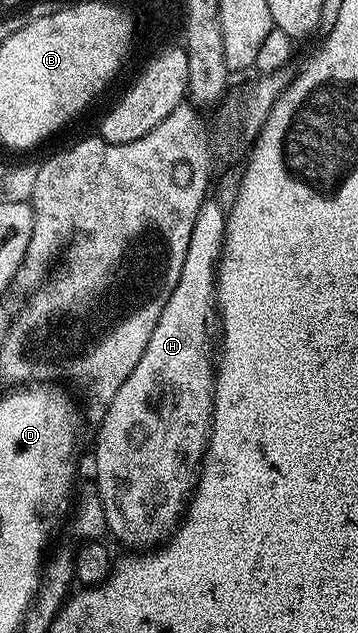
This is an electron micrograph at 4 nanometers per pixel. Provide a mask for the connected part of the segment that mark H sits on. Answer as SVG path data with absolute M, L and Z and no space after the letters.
M206 199L202 203L202 207L198 211L198 217L194 219L194 229L190 231L190 247L186 247L186 260L182 262L182 273L178 275L178 283L174 287L174 291L170 291L170 299L166 299L166 307L162 307L162 315L158 315L158 323L154 323L154 331L150 334L150 343L146 343L146 351L142 351L142 359L138 359L138 367L134 367L134 371L130 371L130 375L126 379L126 383L122 383L122 387L118 387L118 395L114 395L114 399L110 403L110 407L106 411L106 415L98 422L100 429L96 433L96 474L94 480L96 483L96 490L100 496L100 502L104 508L104 524L107 532L112 532L112 537L116 541L121 541L125 545L125 550L128 551L151 551L164 544L173 533L176 532L177 525L180 524L184 510L188 507L188 502L192 499L192 491L196 487L196 479L200 475L200 466L204 463L204 452L208 450L208 436L212 430L212 386L214 384L214 318L217 316L218 310L216 308L216 267L220 264L220 253L224 250L224 222L226 220L225 206L220 206L218 202L213 199Z

